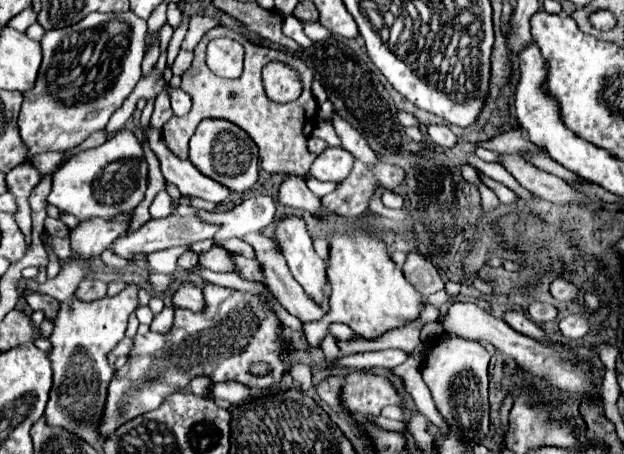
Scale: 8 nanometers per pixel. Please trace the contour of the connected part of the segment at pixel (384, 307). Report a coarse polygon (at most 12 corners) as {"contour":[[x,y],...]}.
{"contour":[[330,236],[330,322],[376,340],[420,318],[424,298],[380,236]]}

